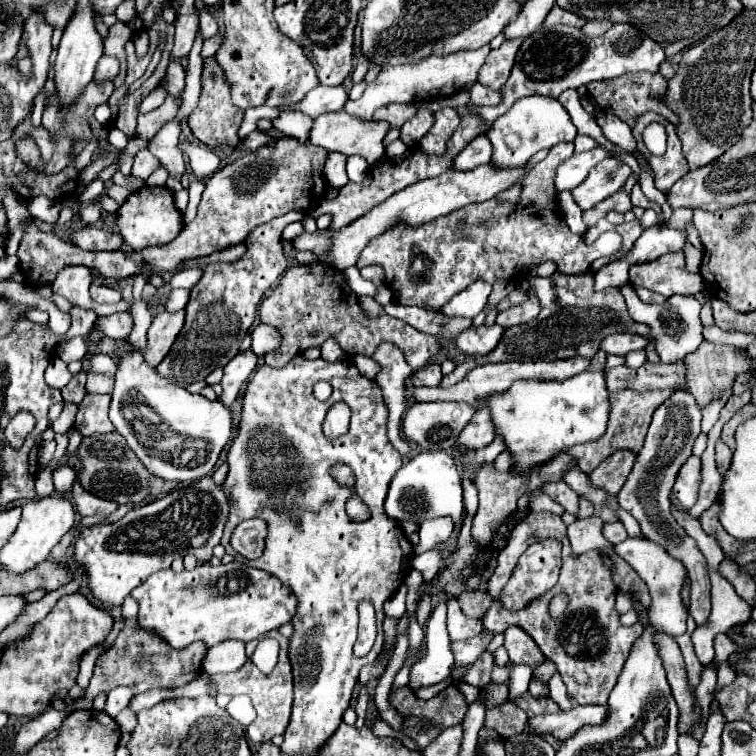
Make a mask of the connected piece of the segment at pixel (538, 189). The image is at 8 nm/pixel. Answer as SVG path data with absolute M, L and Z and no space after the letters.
M573 143L555 145L523 181L523 197L517 205L489 199L419 227L393 227L375 237L363 249L357 267L363 269L367 265L381 265L385 269L387 285L401 305L433 309L441 309L453 295L463 291L477 277L485 279L487 283L493 283L501 277L519 279L515 265L521 263L553 261L565 275L575 275L585 267L589 269L593 259L617 254L621 250L622 238L616 231L607 231L592 245L583 245L583 237L573 235L563 217L555 211L555 167L571 153Z

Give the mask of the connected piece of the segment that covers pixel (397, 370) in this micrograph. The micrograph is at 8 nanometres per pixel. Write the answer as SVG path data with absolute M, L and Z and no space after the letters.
M381 343L372 358L381 367L375 381L381 387L389 411L387 421L389 441L402 456L405 456L410 448L408 442L402 437L400 423L408 407L405 381L413 370L406 362L403 352L391 343Z

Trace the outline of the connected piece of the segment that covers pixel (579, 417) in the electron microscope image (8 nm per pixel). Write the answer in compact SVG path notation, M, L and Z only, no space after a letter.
M599 350L591 359L591 365L587 371L567 381L515 381L507 393L491 395L485 401L485 407L489 405L491 409L495 431L505 439L507 449L517 457L517 463L513 467L515 471L523 473L543 461L549 461L551 457L555 457L557 453L561 453L563 449L571 445L599 439L605 433L607 421L609 421L609 393L603 381L606 358L607 353Z

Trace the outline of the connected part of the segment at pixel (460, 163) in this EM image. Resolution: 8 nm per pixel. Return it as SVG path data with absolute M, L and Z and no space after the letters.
M479 135L479 137L475 137L475 139L459 153L459 157L455 159L455 165L453 165L453 167L455 167L457 171L469 171L469 169L473 169L473 167L477 167L477 165L489 163L489 161L491 161L491 153L493 153L491 143L487 141L485 135Z

